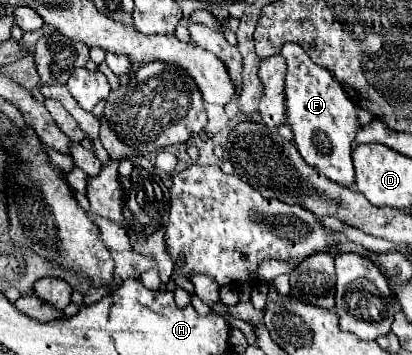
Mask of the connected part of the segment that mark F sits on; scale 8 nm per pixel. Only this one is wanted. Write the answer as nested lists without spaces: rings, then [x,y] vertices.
[[[287,42],[281,48],[281,56],[287,62],[285,76],[285,106],[287,106],[287,124],[293,130],[293,142],[301,158],[323,172],[329,180],[337,184],[353,184],[355,172],[351,162],[351,146],[355,132],[361,128],[357,118],[357,106],[349,100],[341,84],[325,70],[309,60],[299,44]]]

